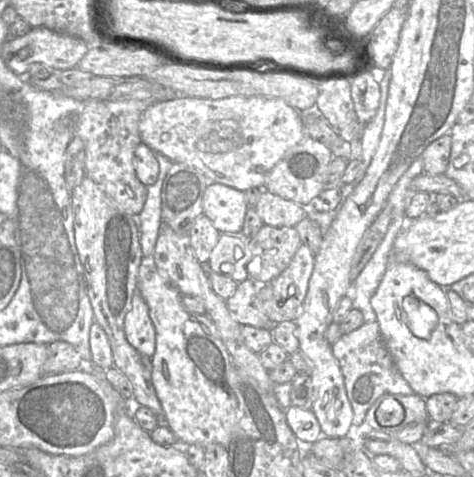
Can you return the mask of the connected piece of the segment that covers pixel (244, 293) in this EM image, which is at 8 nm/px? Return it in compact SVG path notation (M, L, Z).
M251 279L238 283L235 294L226 300L226 305L233 318L241 325L272 327L271 321L259 309L259 299Z

